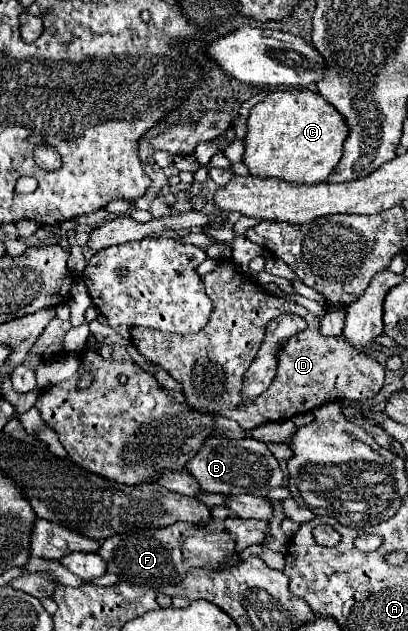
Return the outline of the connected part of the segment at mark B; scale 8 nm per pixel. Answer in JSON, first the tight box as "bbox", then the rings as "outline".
{"bbox":[186,437,284,497],"outline":[[[212,437],[206,441],[206,449],[198,453],[186,467],[188,473],[208,493],[220,493],[220,495],[250,493],[256,497],[266,497],[270,489],[284,485],[284,473],[280,469],[280,463],[270,453],[268,445],[256,439],[236,441],[226,437]]]}

